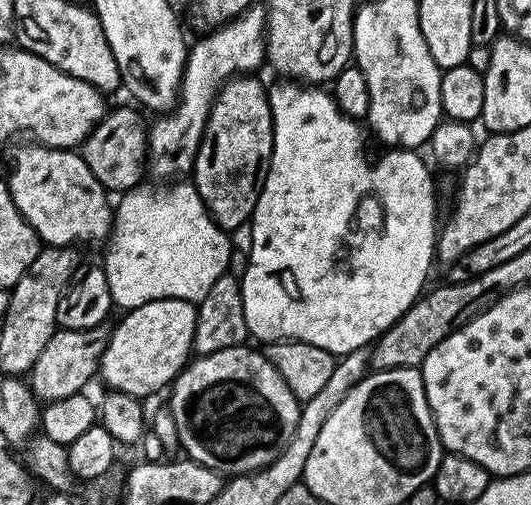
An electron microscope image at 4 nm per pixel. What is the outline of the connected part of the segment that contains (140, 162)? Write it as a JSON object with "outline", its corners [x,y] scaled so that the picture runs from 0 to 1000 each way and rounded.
{"outline":[[[222,212],[202,218],[196,234],[173,255],[173,263],[154,283],[151,305],[166,335],[190,358],[202,380],[235,382],[269,360],[267,339],[277,337],[275,271],[277,246],[250,220],[254,214]]]}

